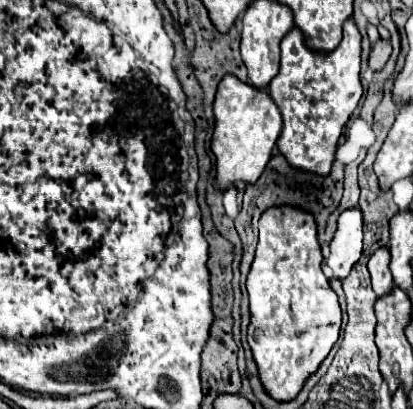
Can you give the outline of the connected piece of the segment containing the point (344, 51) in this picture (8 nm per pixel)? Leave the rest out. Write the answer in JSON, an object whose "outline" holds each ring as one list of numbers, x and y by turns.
{"outline":[[353,17,343,27,343,41,331,53,313,53,295,27,281,41,281,71,269,85,269,95,283,115,283,131,277,141,281,155,301,171,329,175,335,161,335,149,349,115,361,99,361,33]]}

